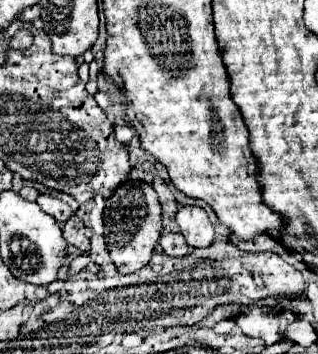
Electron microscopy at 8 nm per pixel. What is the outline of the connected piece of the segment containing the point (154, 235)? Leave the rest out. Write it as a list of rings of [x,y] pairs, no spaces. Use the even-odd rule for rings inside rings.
[[[135,181],[123,183],[121,187],[117,187],[113,197],[107,199],[103,219],[105,219],[105,243],[117,271],[129,275],[143,269],[151,261],[151,255],[163,233],[161,205],[157,201],[155,189],[147,183]]]

